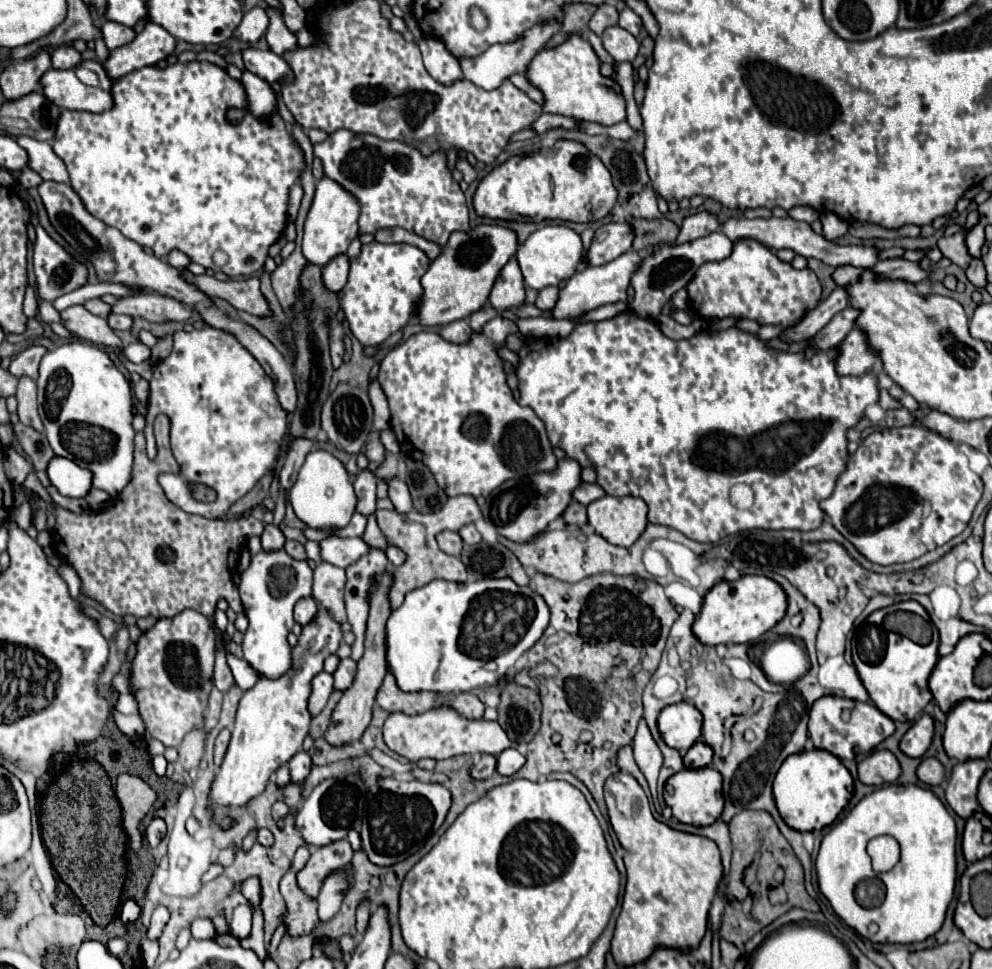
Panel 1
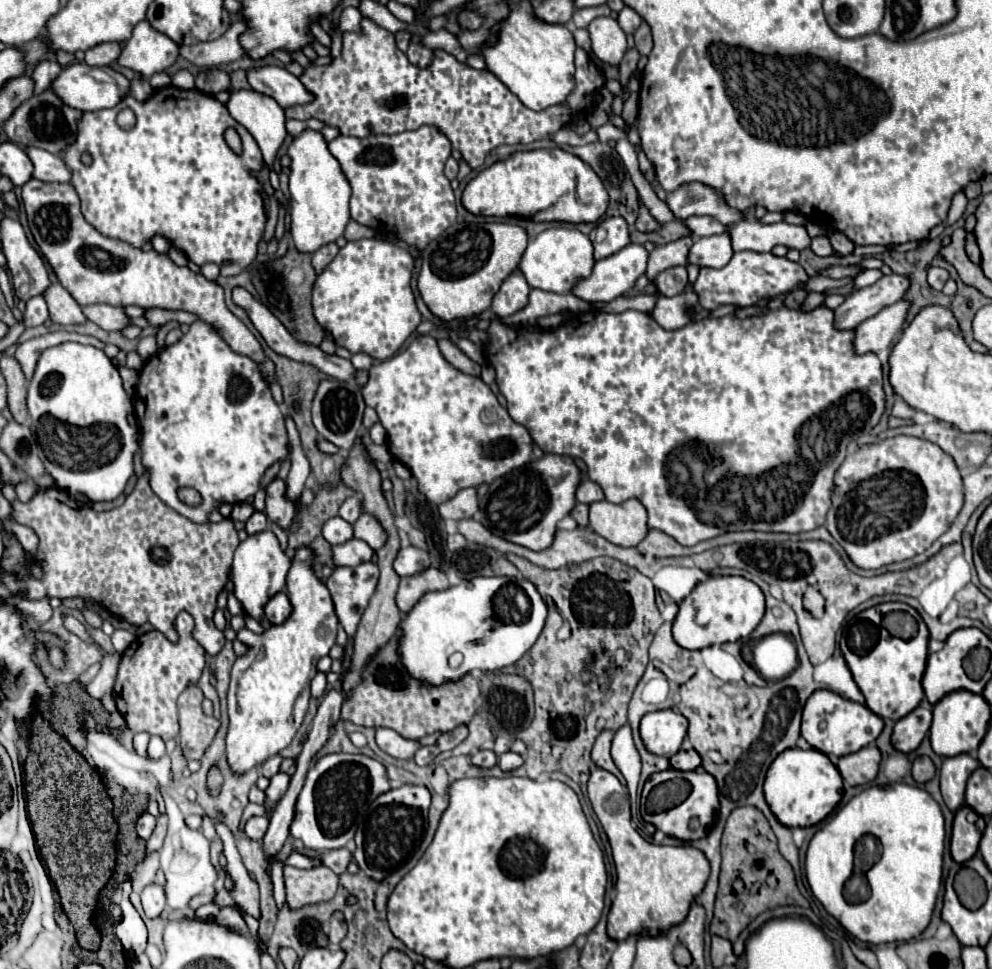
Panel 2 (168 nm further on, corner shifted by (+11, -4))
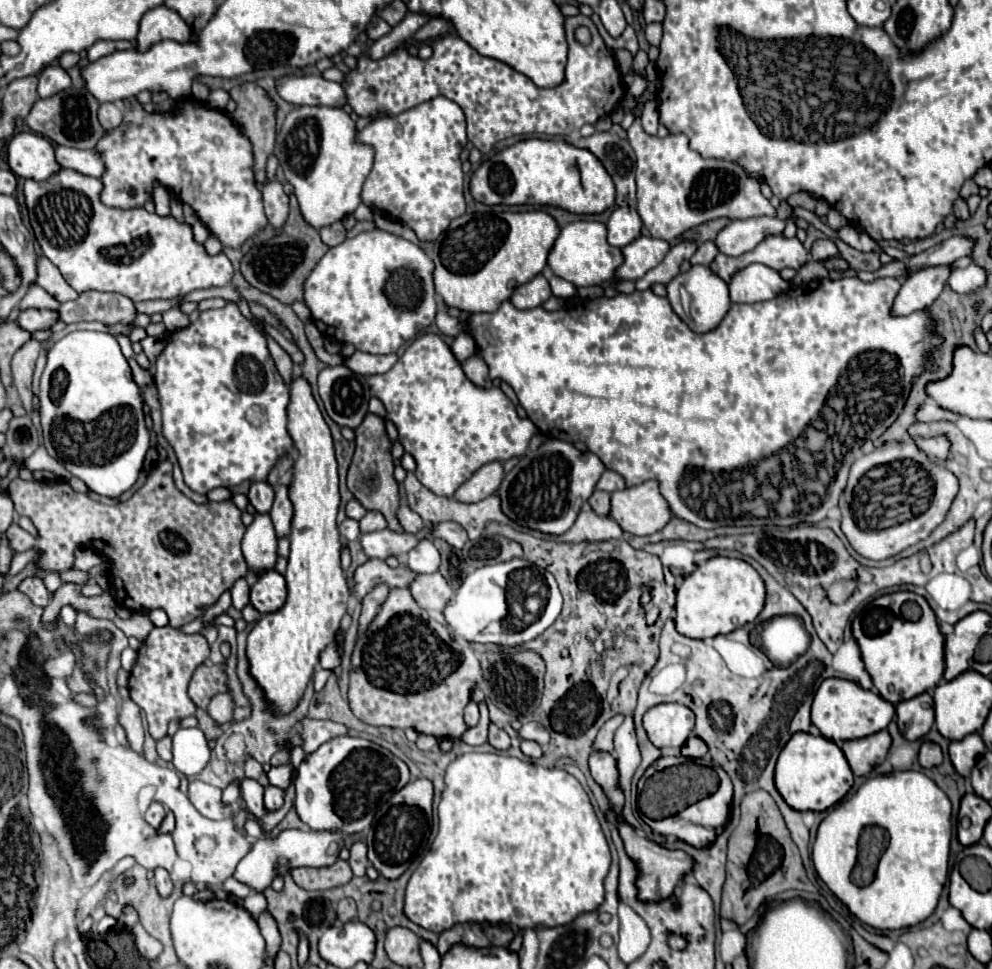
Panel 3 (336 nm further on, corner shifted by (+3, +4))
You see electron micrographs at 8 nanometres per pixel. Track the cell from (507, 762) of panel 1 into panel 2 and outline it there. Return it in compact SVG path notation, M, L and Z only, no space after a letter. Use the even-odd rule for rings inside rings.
M502 753L498 759L498 767L502 771L512 771L516 767L520 767L524 763L524 759L518 753Z

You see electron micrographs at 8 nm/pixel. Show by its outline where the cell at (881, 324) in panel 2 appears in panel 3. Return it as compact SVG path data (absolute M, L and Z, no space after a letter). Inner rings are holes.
M950 265L942 267L922 267L920 271L912 273L904 283L894 301L892 313L894 315L910 315L920 311L936 301L942 293L948 277L952 273Z

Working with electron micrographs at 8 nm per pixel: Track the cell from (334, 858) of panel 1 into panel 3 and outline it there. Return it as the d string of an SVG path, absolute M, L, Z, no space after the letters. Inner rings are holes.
M354 843L352 849L350 849L350 859L348 859L352 871L356 877L364 877L366 875L366 869L370 865L368 857L366 857L366 845L364 843Z

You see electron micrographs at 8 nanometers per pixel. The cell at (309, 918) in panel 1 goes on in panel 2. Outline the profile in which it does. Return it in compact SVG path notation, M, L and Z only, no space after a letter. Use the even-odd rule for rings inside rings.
M284 867L286 903L290 909L302 909L308 905L330 901L338 891L338 875L328 867Z

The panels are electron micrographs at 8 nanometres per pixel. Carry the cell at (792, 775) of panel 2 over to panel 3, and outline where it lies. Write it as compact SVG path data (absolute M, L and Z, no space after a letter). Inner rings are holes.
M794 733L780 751L776 763L776 787L784 801L796 811L824 811L838 803L852 787L852 771L842 749L822 737L810 733Z

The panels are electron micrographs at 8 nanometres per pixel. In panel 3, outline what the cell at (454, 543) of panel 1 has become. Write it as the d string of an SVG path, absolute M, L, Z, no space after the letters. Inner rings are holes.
M400 505L398 507L398 511L396 511L396 519L398 519L398 523L400 523L400 527L404 529L404 531L408 531L408 533L418 533L420 529L422 529L422 525L424 525L424 521L420 519L420 515L418 513L414 513L408 505Z

